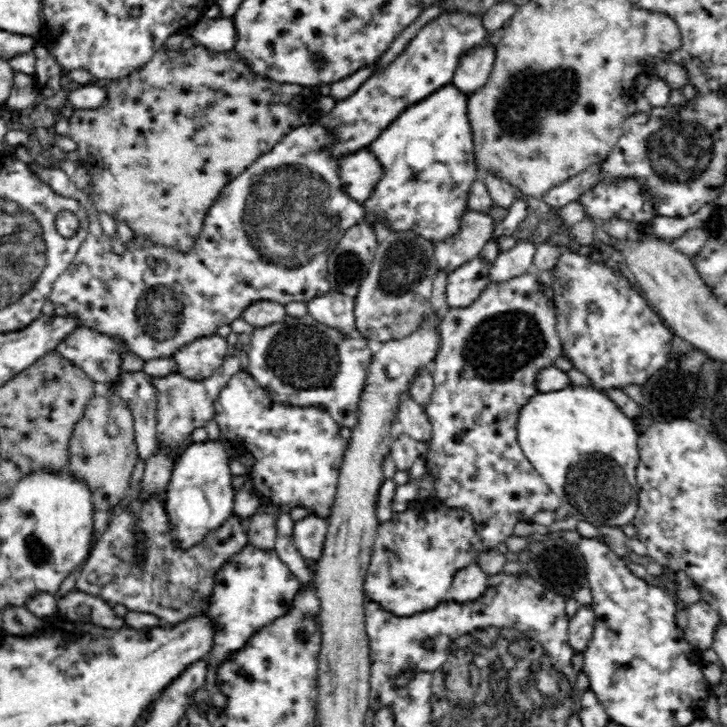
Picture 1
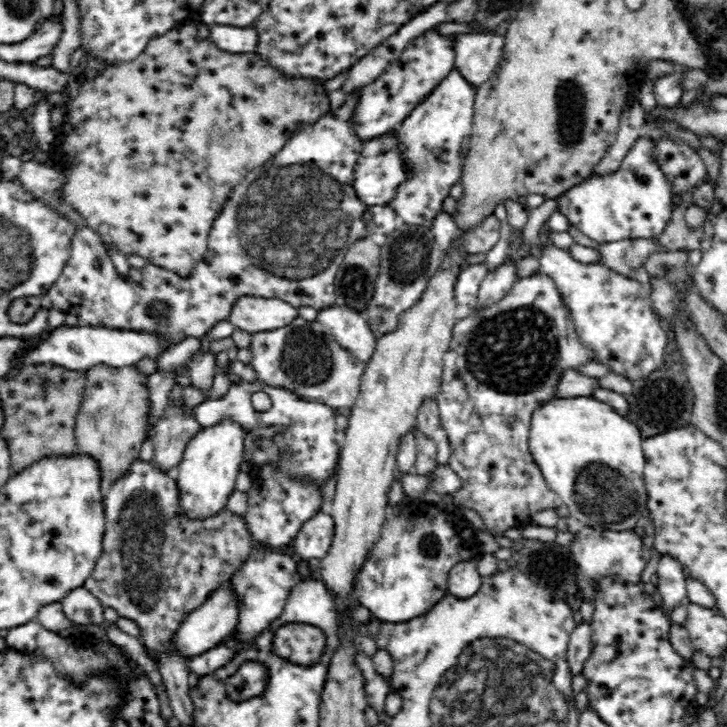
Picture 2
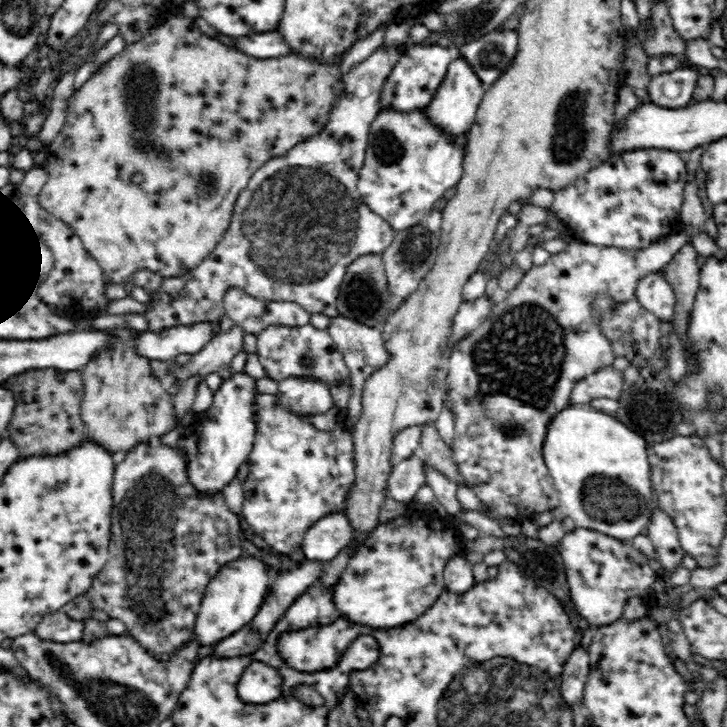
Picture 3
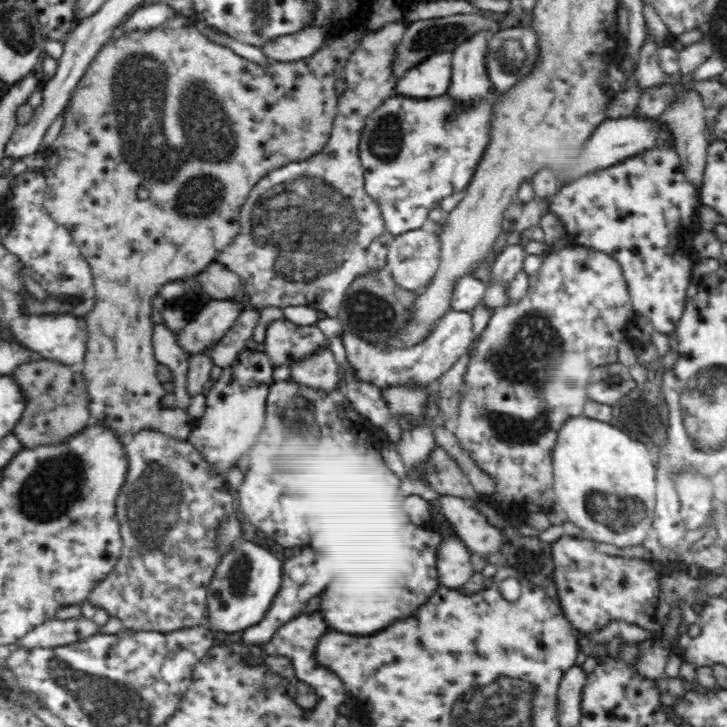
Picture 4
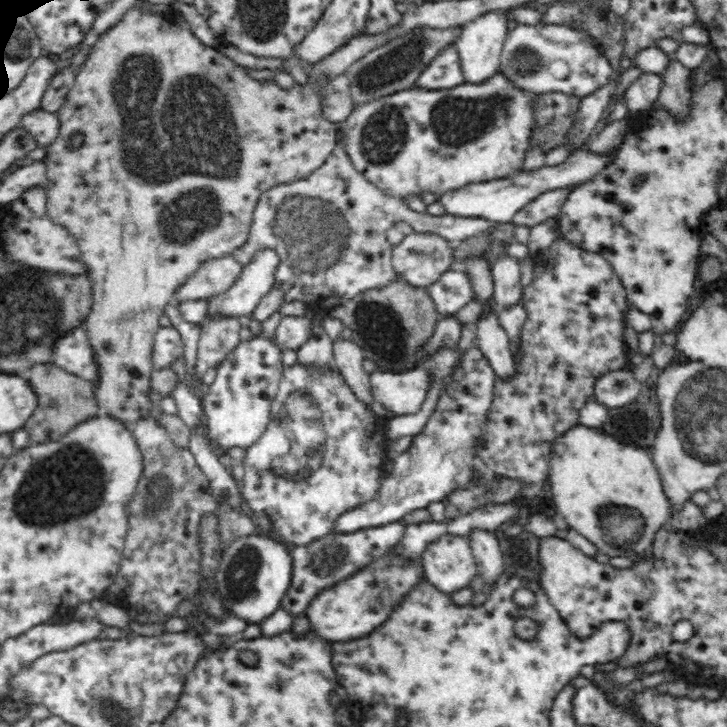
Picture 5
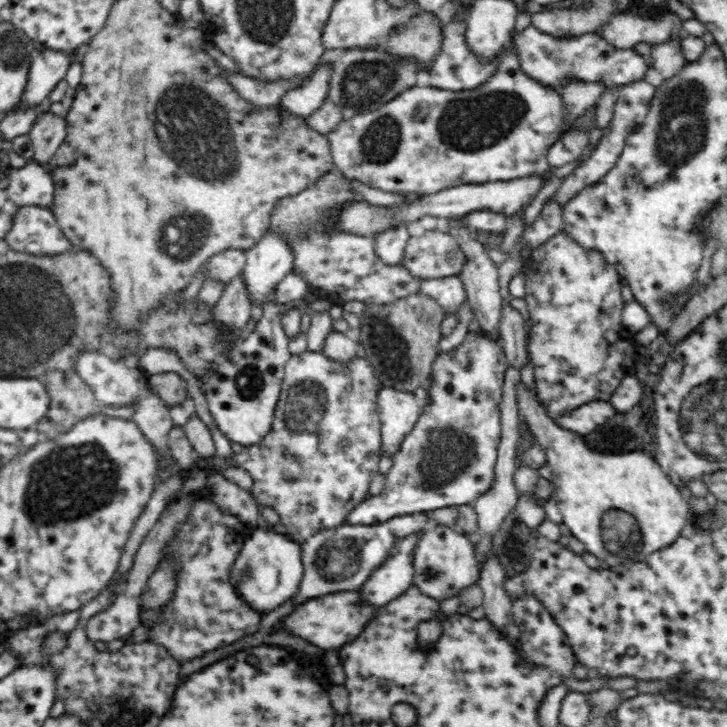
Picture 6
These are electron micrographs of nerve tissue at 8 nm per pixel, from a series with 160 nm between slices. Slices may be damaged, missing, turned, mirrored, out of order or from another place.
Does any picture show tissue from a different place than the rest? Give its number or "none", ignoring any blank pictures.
none

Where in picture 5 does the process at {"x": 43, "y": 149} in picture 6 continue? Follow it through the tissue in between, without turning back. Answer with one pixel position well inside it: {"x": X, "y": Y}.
{"x": 44, "y": 126}

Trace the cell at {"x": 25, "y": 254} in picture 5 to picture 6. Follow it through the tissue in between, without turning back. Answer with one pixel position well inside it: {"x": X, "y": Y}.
{"x": 35, "y": 231}

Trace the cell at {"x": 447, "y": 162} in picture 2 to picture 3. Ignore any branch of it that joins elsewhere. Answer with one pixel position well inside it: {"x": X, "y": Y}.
{"x": 455, "y": 106}

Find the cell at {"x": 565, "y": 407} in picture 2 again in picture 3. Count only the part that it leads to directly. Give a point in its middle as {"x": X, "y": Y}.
{"x": 601, "y": 471}

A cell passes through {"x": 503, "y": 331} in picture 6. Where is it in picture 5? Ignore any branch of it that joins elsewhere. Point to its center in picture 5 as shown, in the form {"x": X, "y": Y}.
{"x": 506, "y": 271}

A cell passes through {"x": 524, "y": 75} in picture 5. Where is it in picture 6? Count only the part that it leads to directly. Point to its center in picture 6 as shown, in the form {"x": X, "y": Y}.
{"x": 550, "y": 61}

